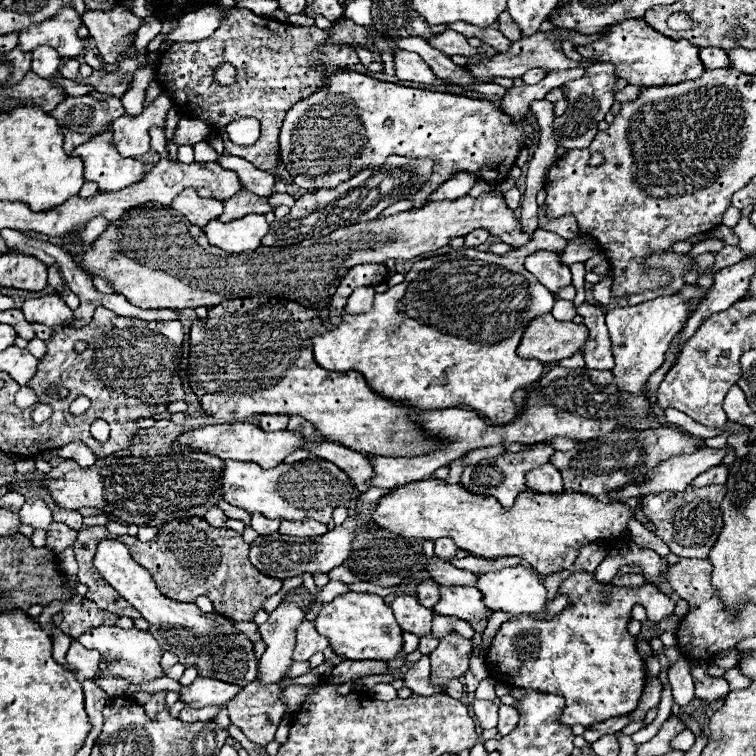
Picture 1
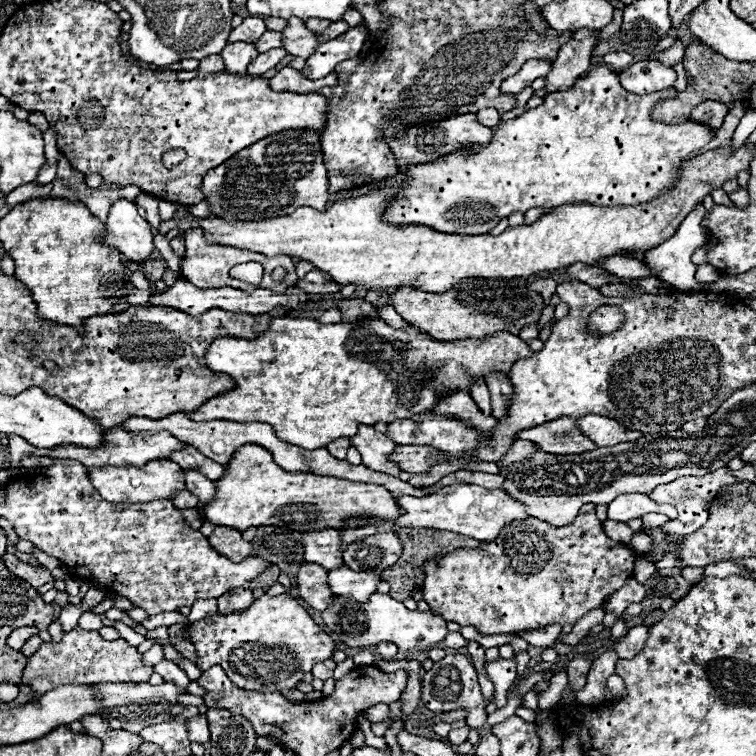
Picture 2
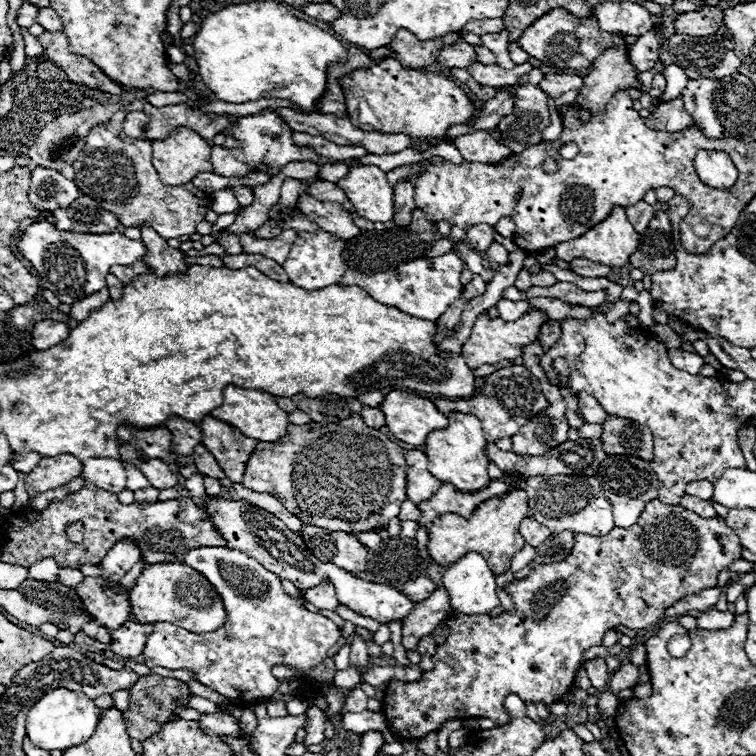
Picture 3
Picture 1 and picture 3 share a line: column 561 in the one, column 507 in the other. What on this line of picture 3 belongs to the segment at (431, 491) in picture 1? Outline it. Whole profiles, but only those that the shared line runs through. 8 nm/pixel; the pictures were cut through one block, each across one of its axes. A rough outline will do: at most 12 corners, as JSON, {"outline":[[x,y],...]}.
{"outline":[[512,490],[470,518],[428,526],[428,554],[450,566],[480,552],[494,574],[510,570],[528,496]]}

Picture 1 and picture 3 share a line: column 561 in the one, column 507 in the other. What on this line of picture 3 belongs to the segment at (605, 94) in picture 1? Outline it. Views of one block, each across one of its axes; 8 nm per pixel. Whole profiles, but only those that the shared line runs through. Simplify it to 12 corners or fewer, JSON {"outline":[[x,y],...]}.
{"outline":[[538,86],[510,88],[514,112],[498,122],[504,144],[522,152],[550,126]]}

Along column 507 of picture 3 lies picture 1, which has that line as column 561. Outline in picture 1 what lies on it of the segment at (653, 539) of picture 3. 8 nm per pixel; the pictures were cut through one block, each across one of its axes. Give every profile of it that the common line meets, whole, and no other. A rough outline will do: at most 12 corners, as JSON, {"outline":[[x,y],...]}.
{"outline":[[576,572],[554,620],[504,622],[486,656],[510,686],[564,696],[562,722],[636,710],[646,666],[634,604],[656,586]]}

